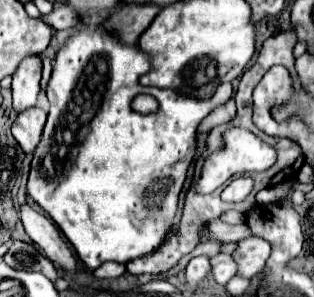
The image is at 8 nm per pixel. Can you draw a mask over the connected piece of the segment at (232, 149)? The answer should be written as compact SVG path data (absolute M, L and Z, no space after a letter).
M230 127L228 131L224 131L222 135L224 139L224 145L210 153L206 159L204 159L204 165L202 165L202 173L200 173L200 179L196 184L196 190L201 194L208 194L218 188L223 181L227 181L232 175L236 173L246 173L246 171L266 171L270 165L276 163L276 153L274 149L260 141L254 133L250 133L248 129L240 129L240 127Z

